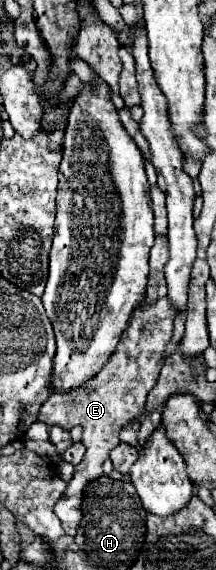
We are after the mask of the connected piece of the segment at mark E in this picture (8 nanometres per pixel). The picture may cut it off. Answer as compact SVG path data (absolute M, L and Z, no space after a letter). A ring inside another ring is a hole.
M159 298L157 302L143 300L131 314L129 326L123 332L117 350L111 354L107 364L85 384L89 388L73 388L69 392L61 392L51 388L49 398L43 402L37 420L45 422L47 426L61 426L61 428L83 428L83 444L87 446L85 460L75 466L75 476L67 484L63 496L55 504L55 514L59 516L65 534L75 536L79 526L79 500L83 488L87 486L89 478L99 478L103 474L101 466L109 458L111 448L119 442L119 430L133 418L145 414L145 400L149 390L155 386L157 376L161 372L163 360L161 354L165 344L171 340L173 334L173 318L171 304Z

